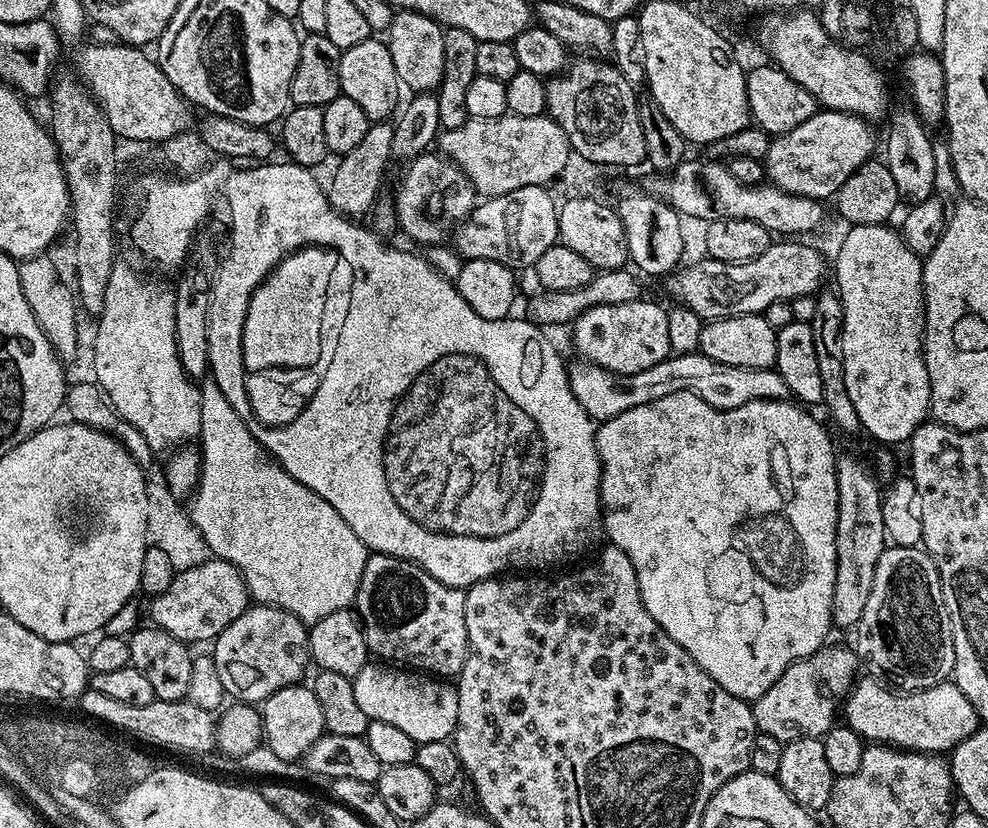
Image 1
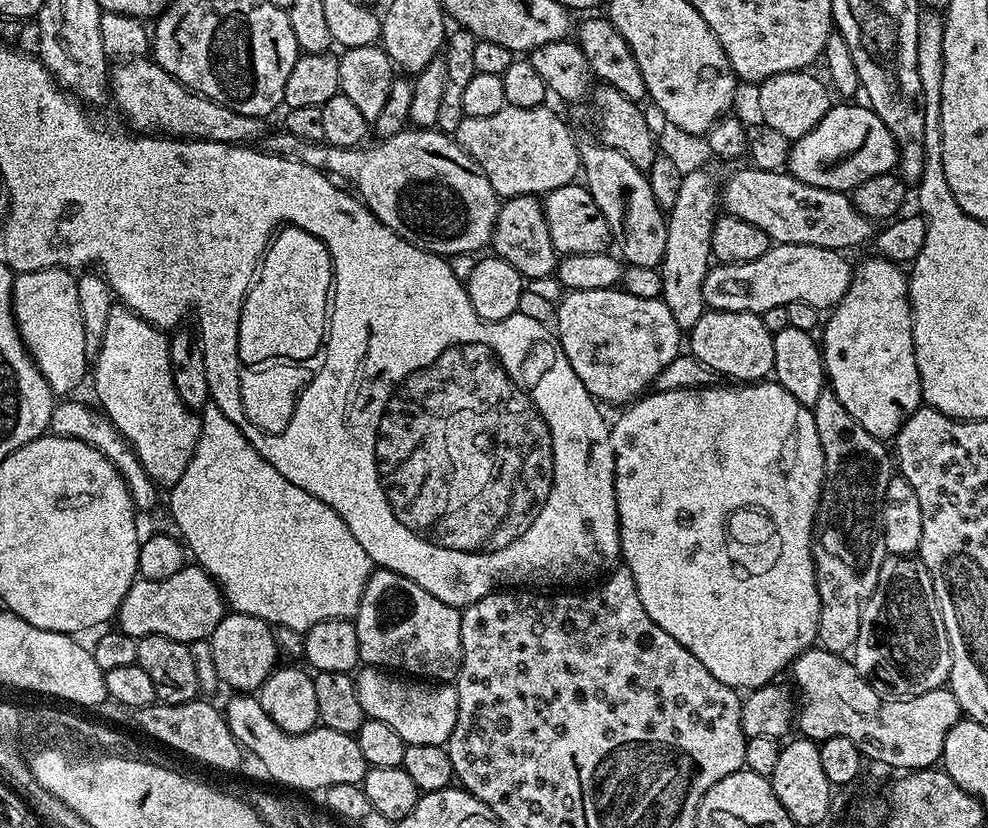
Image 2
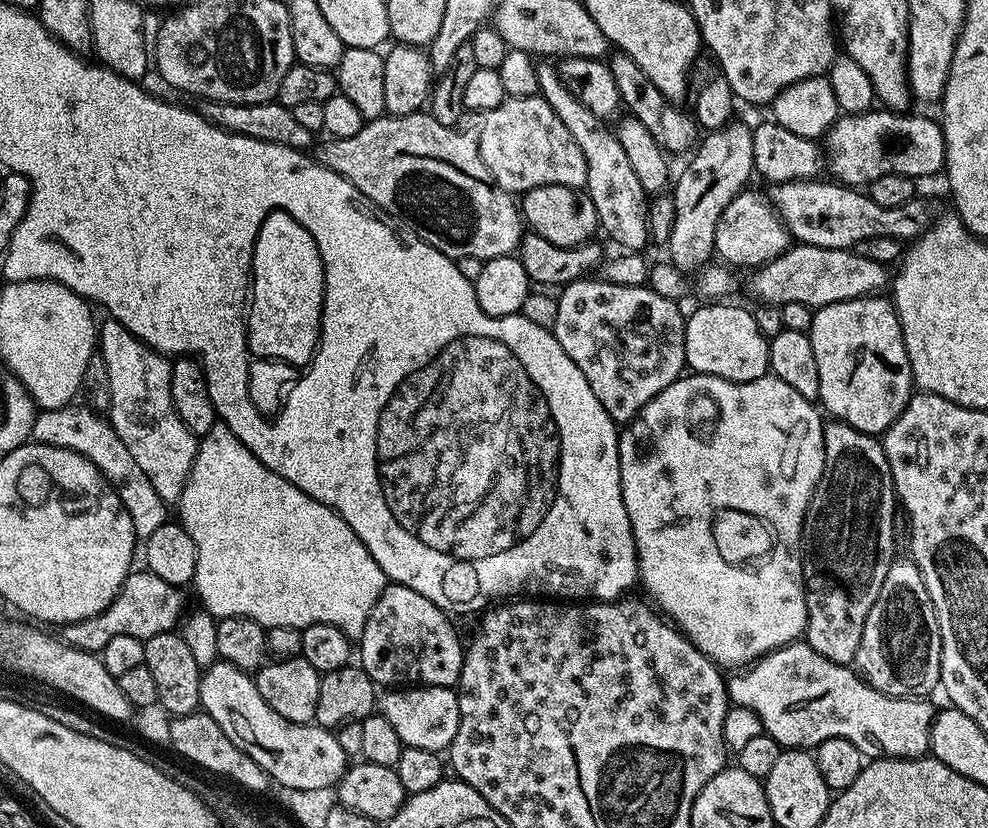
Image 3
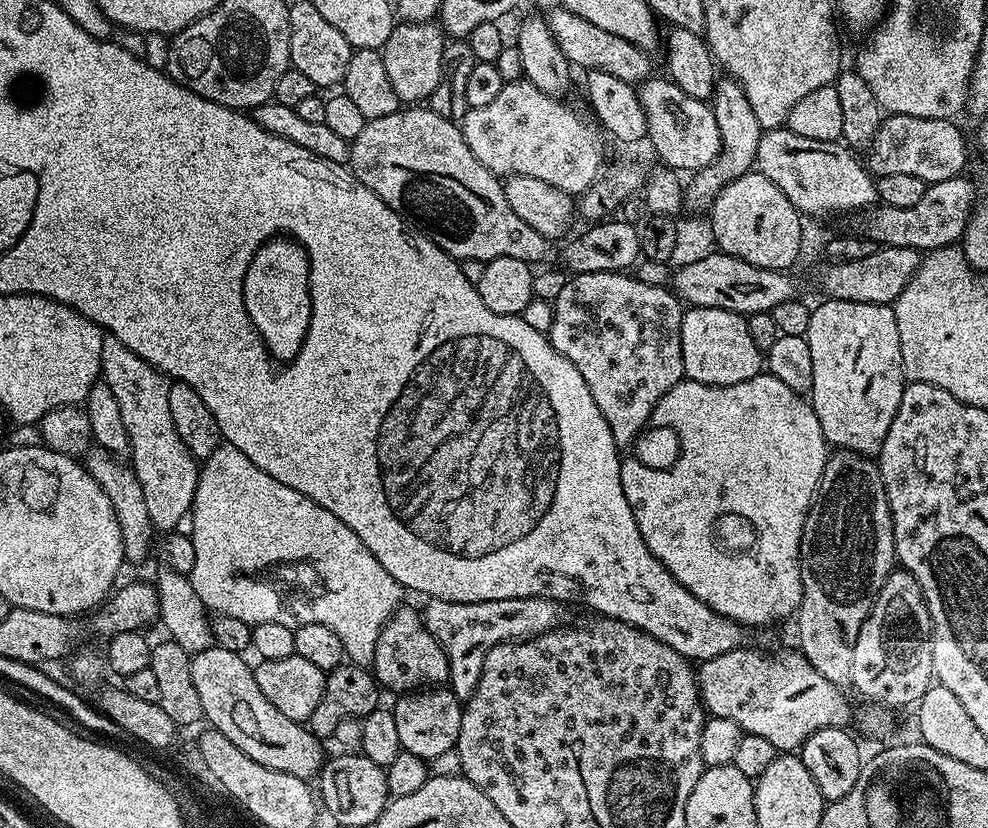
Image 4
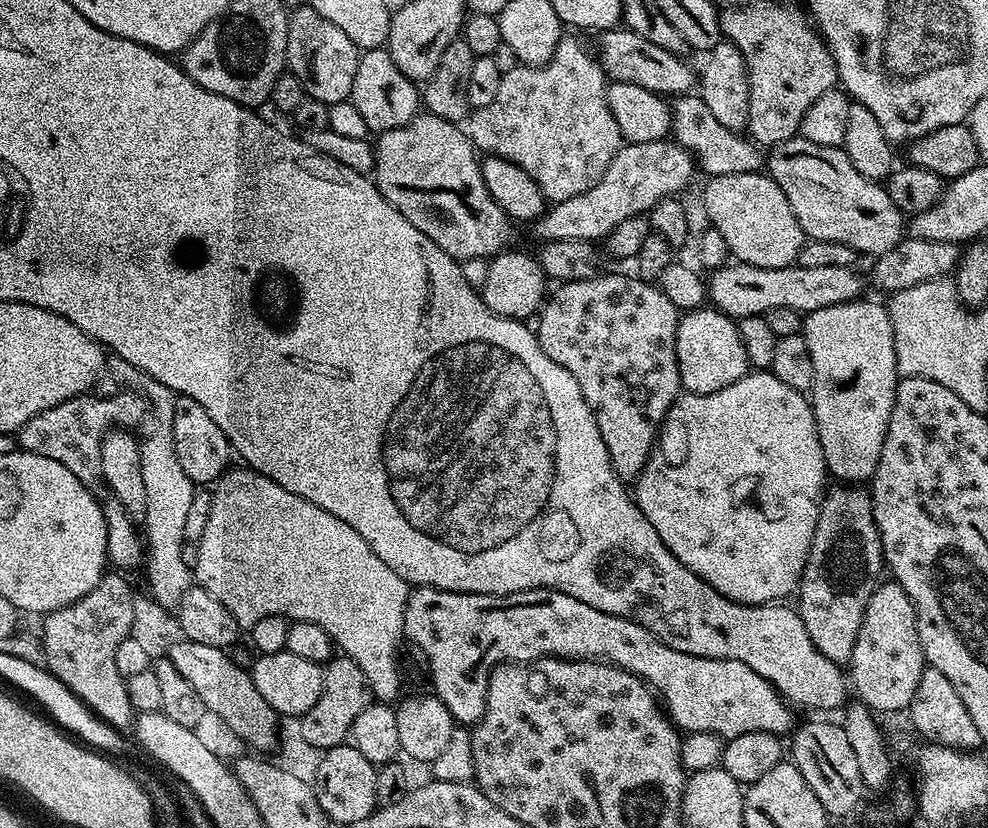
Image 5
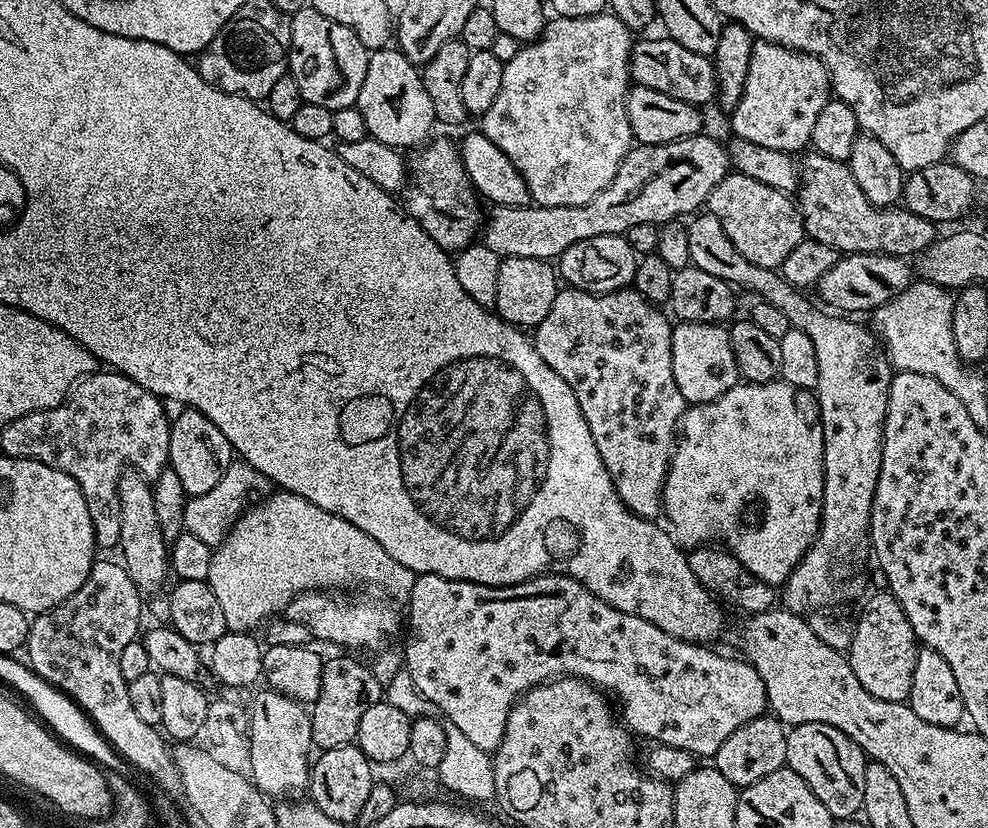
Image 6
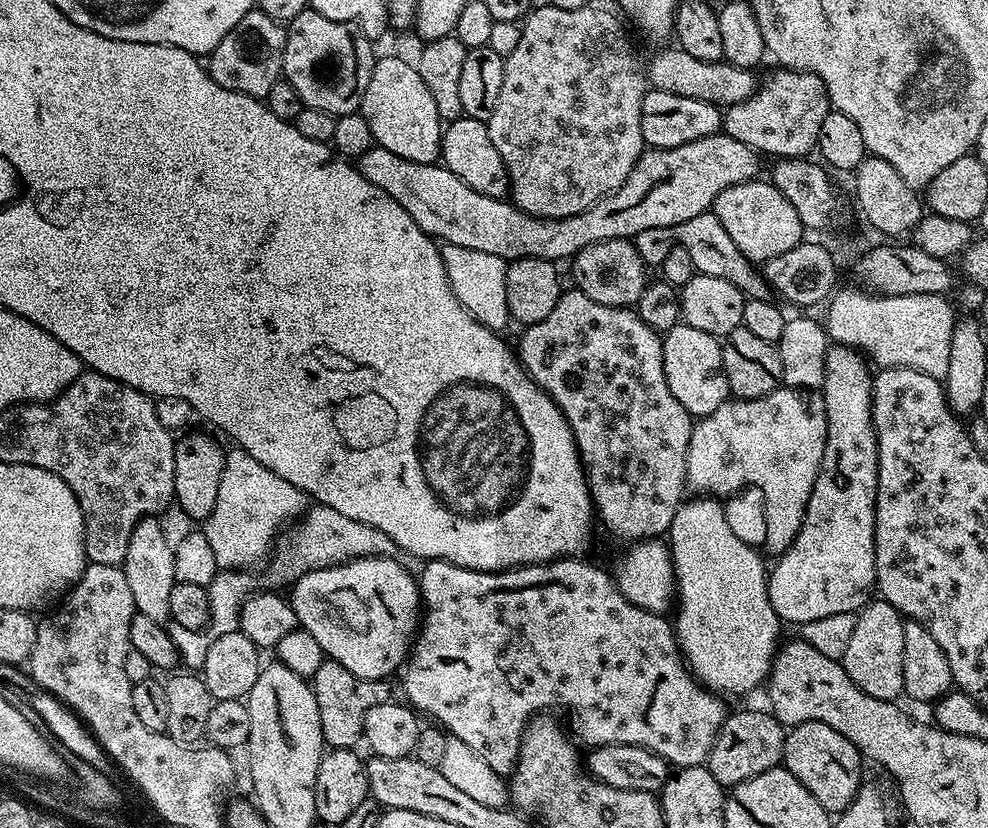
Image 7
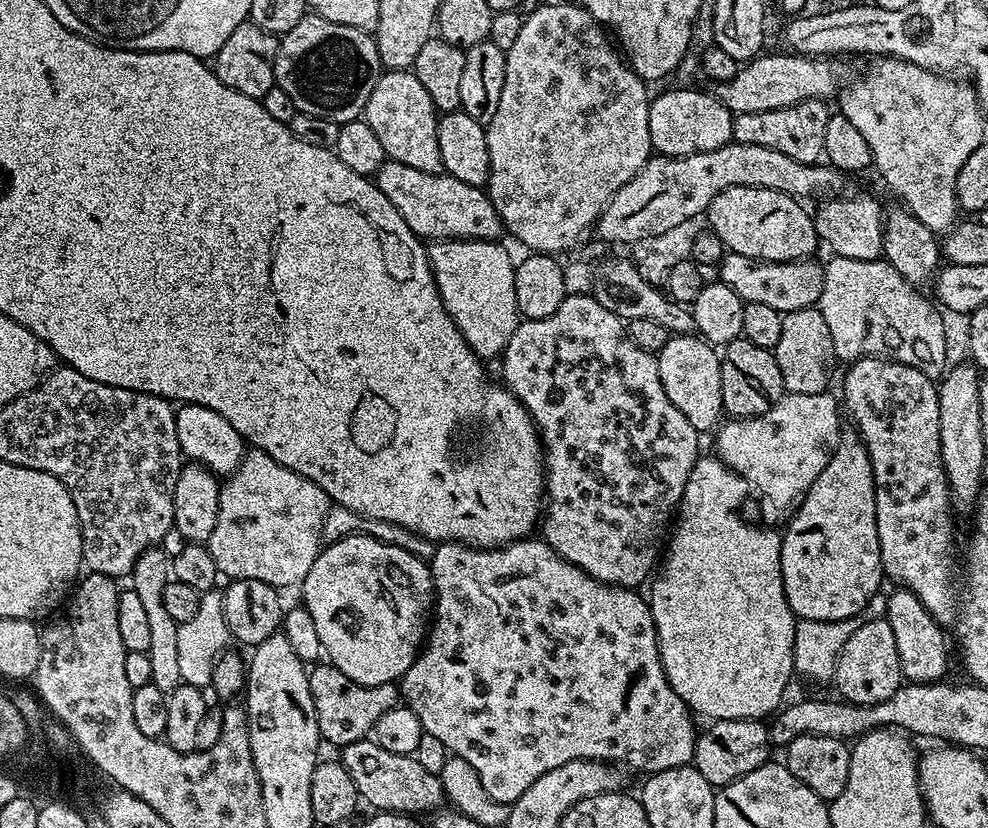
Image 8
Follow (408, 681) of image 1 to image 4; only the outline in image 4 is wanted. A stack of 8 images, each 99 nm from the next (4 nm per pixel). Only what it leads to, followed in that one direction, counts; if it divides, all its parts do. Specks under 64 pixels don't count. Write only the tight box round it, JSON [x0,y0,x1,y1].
[390,686,462,762]

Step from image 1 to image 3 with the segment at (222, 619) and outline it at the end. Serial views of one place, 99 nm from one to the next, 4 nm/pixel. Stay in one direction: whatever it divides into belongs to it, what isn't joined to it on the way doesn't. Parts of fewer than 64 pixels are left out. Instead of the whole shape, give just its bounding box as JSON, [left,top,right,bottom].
[59,570,185,653]

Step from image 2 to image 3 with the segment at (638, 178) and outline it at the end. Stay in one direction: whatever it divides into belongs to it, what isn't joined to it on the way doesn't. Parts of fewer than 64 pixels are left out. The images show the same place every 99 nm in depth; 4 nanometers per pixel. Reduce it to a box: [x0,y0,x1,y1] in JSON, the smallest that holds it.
[536,62,649,250]

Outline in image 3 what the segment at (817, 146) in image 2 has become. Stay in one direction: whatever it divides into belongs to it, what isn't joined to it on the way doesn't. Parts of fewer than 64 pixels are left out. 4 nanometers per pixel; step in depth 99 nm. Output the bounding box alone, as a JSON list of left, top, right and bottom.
[822,110,944,186]

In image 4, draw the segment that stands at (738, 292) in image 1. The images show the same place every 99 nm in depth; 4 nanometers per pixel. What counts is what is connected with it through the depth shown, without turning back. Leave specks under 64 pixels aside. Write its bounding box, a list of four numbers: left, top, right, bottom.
[820,246,921,305]

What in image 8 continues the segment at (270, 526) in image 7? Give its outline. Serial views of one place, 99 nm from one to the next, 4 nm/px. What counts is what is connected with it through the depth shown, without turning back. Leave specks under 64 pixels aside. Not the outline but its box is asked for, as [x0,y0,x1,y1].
[206,447,331,590]

